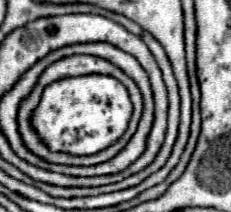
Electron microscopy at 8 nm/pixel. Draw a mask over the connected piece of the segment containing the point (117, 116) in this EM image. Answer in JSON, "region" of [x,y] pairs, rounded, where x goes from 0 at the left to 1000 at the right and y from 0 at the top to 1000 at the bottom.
{"region":[[[372,354],[234,382],[182,429],[165,505],[139,524],[130,580],[216,712],[303,731],[398,731],[494,684],[545,618],[576,500],[545,410],[494,363]]]}

